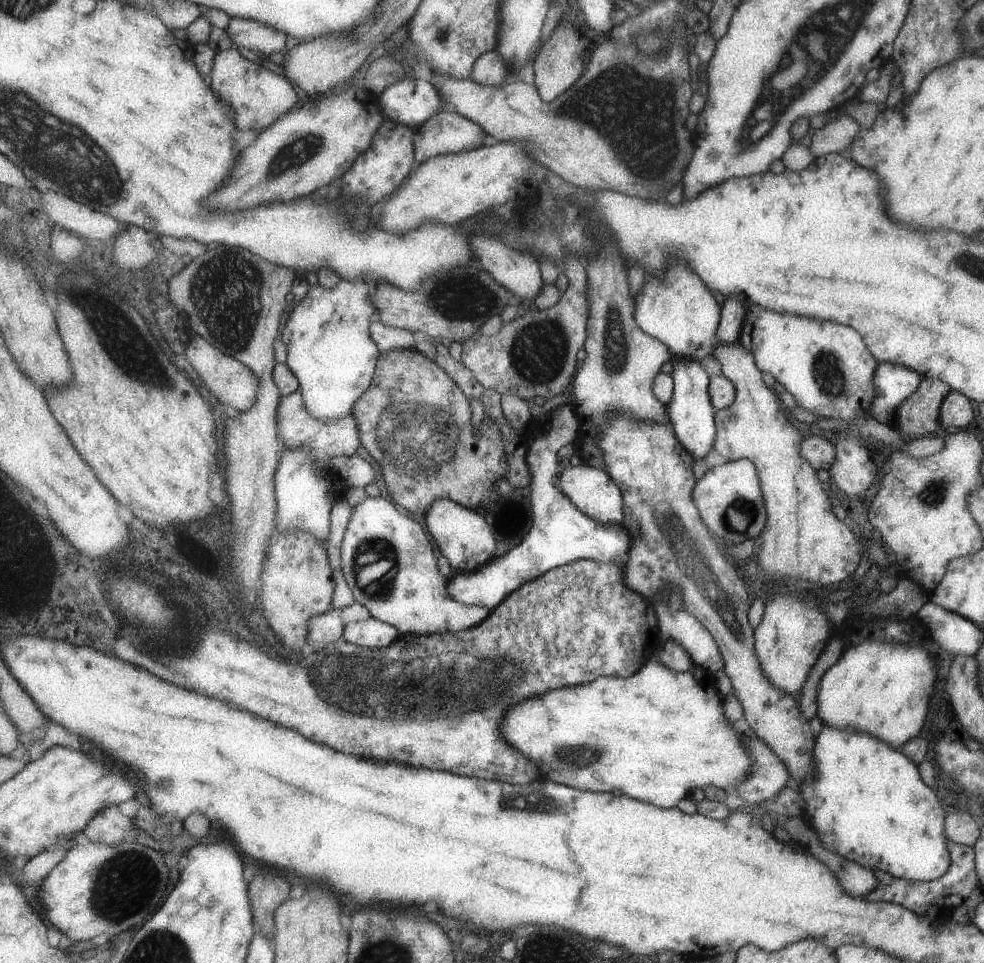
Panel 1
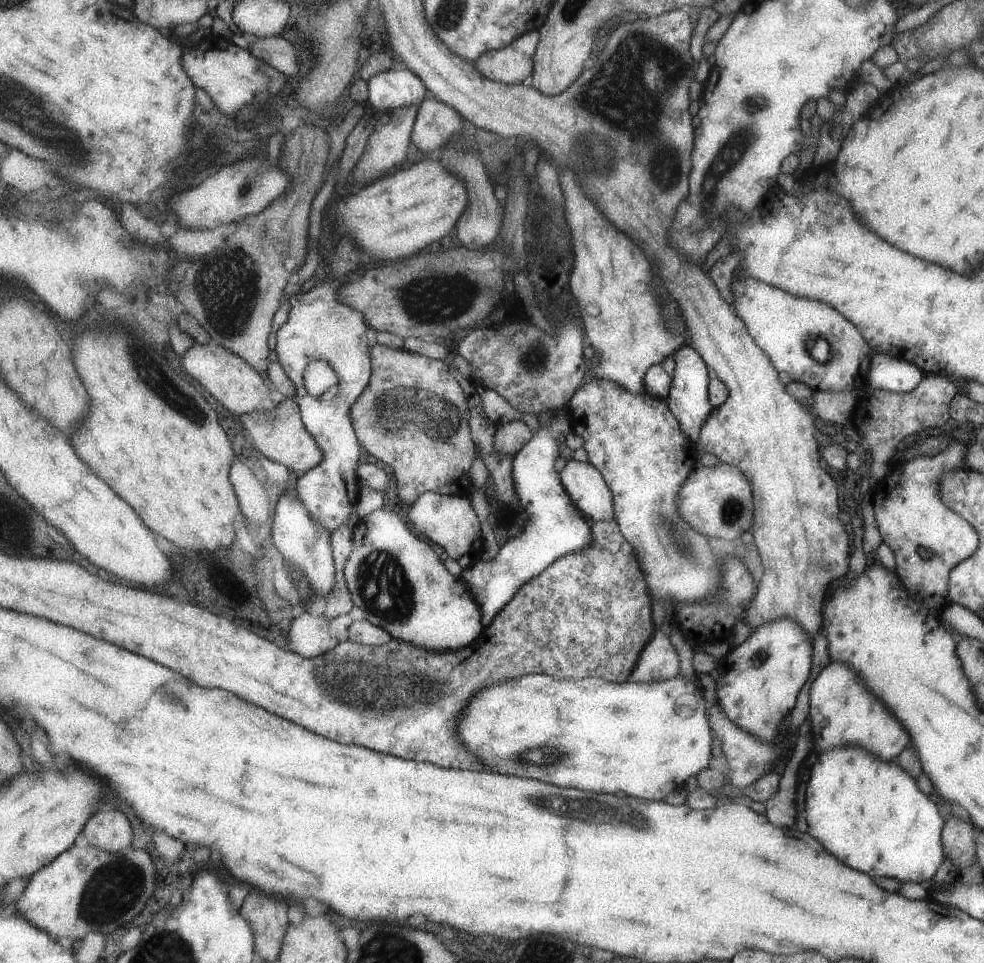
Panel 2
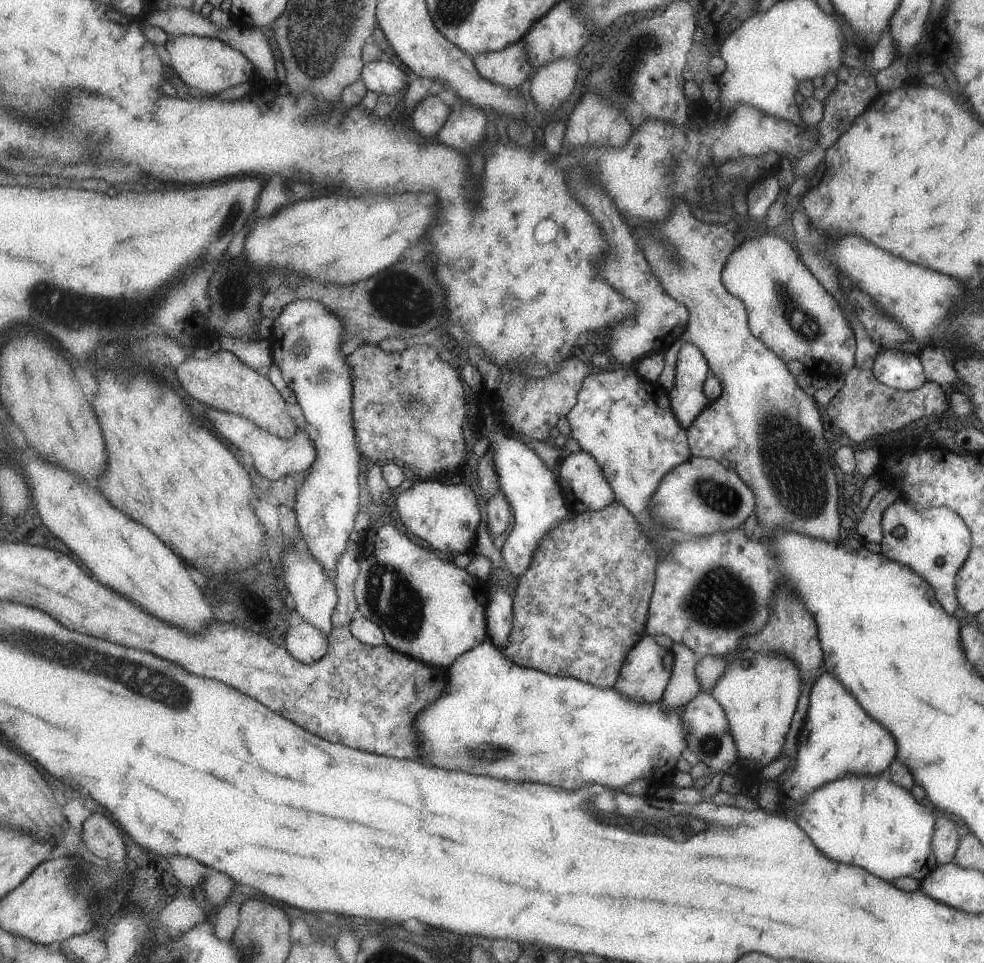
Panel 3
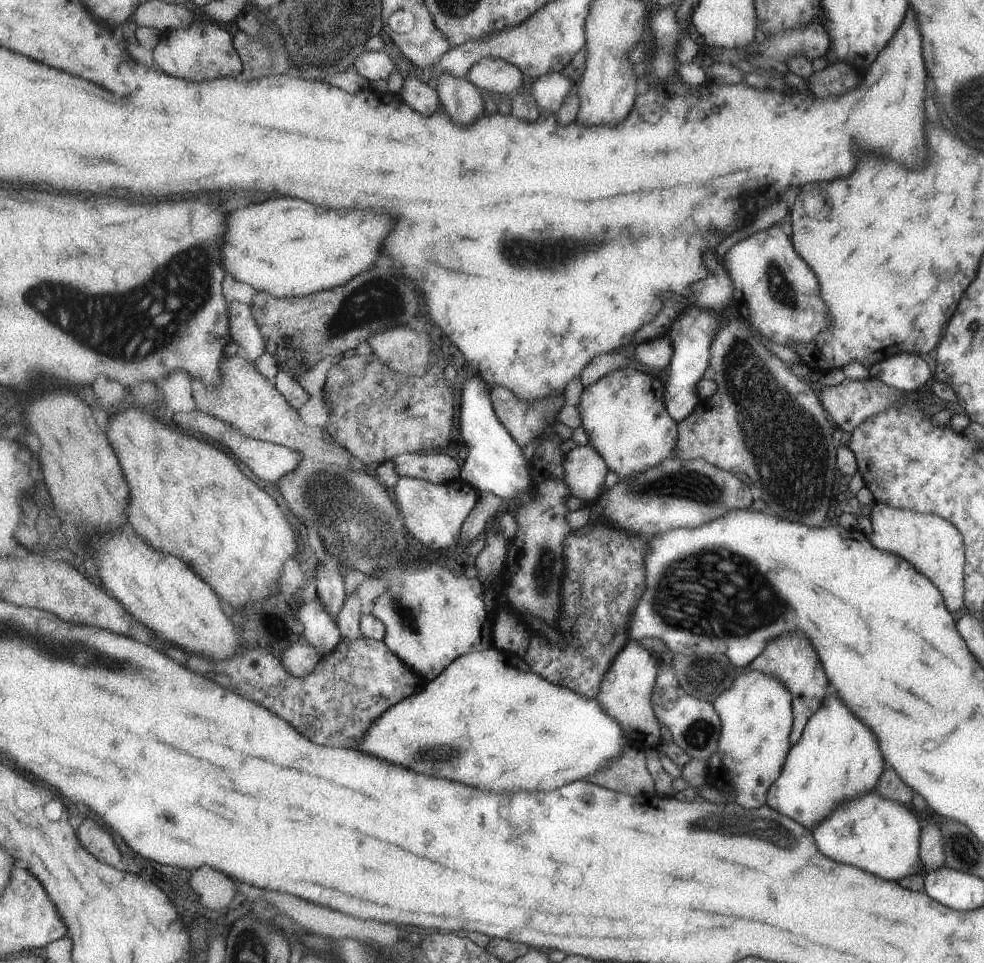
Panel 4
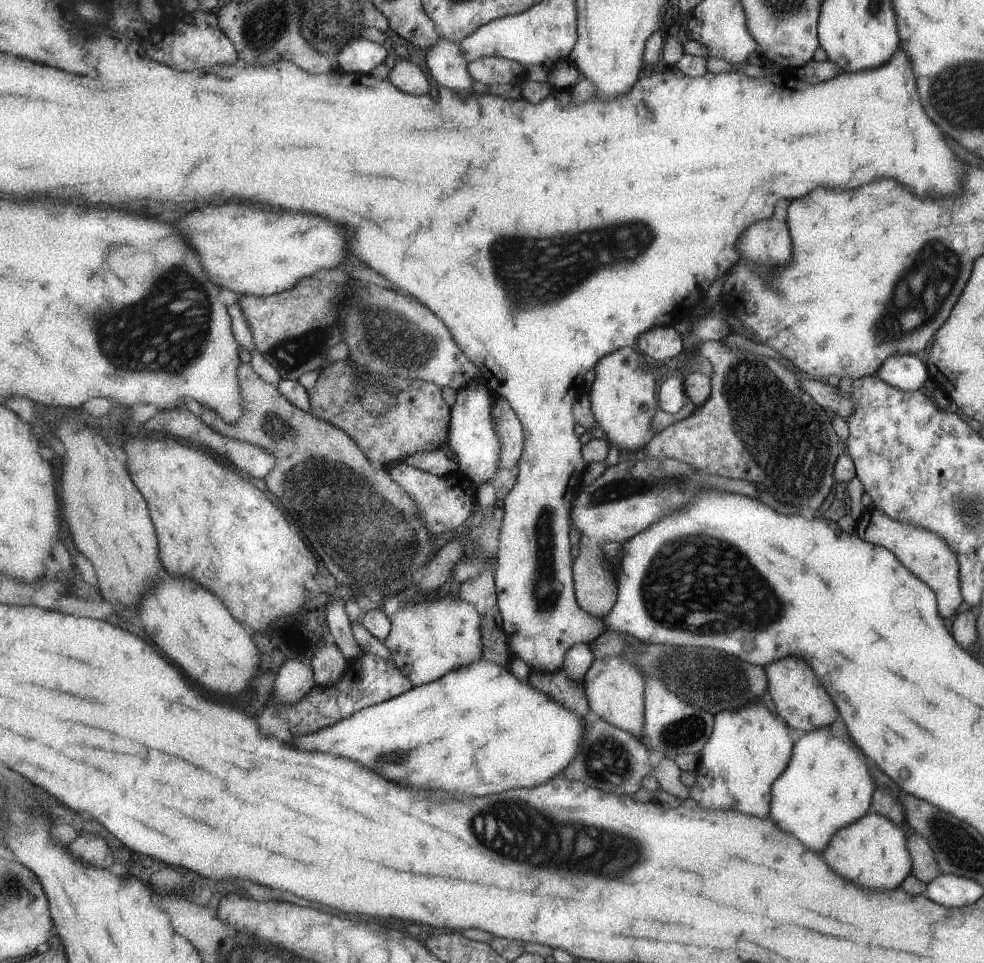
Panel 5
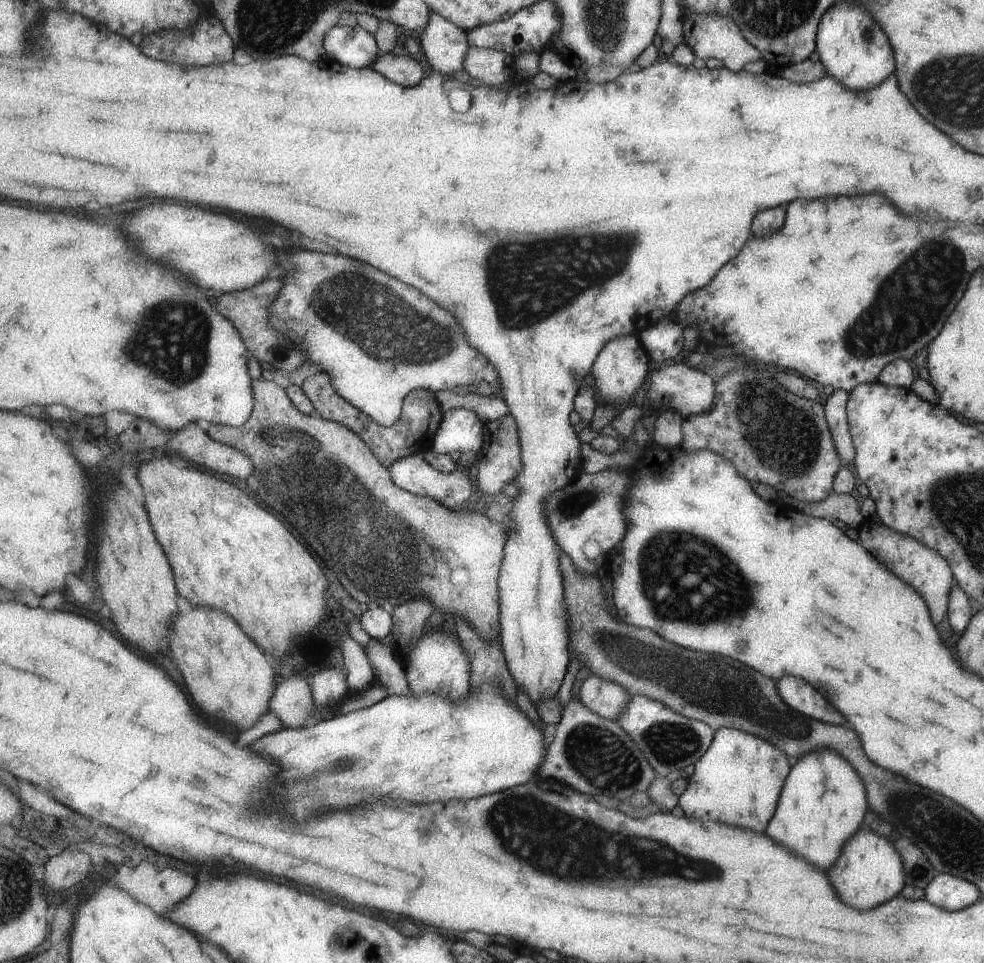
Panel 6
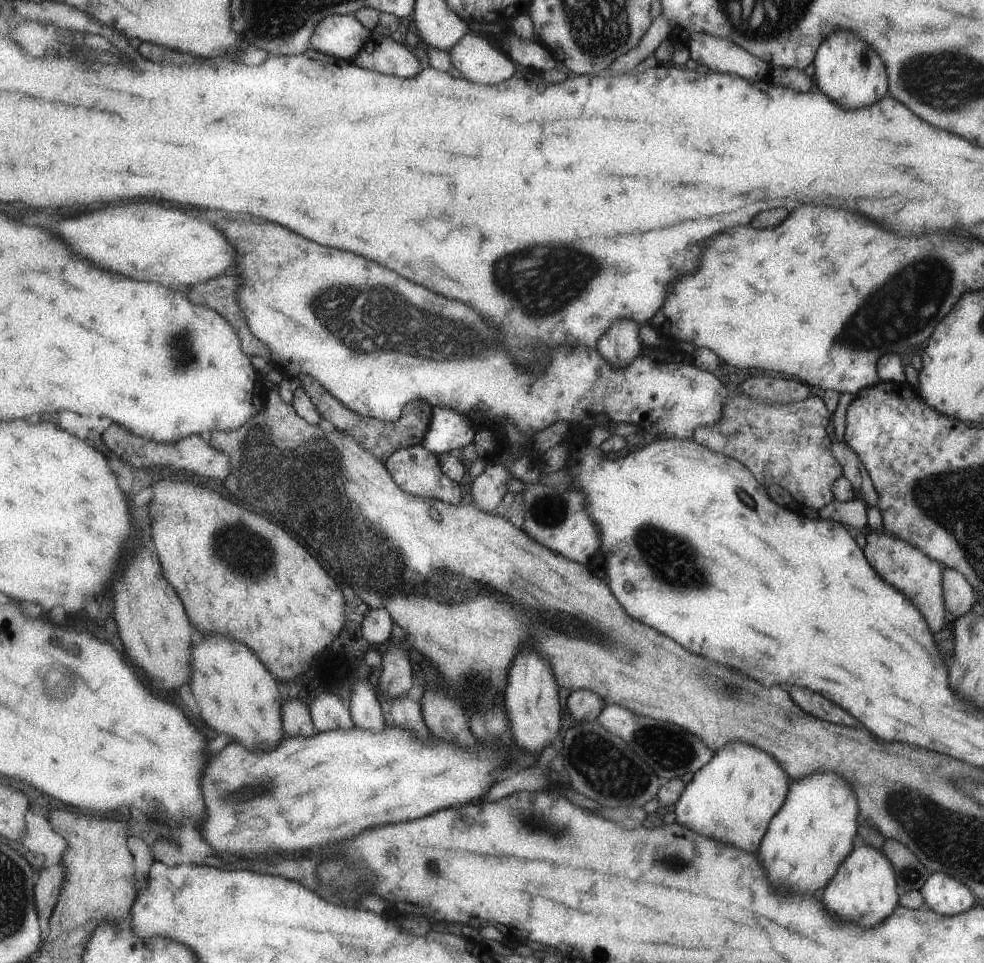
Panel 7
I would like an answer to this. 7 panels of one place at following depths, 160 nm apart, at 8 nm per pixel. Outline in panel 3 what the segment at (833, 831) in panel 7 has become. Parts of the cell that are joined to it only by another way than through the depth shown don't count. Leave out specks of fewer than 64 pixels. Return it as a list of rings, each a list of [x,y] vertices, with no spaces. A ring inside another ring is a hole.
[[[827,672],[818,676],[812,684],[806,717],[796,740],[794,767],[783,769],[775,778],[781,795],[778,812],[786,818],[793,818],[802,800],[821,785],[847,774],[868,777],[885,774],[895,756],[895,742],[891,734],[869,718],[855,698]]]

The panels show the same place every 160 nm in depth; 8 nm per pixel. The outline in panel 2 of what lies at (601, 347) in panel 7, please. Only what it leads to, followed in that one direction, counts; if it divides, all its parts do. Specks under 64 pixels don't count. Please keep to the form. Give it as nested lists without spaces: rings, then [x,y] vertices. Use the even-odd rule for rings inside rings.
[[[590,377],[585,386],[578,388],[572,396],[568,410],[571,432],[582,438],[587,460],[596,469],[601,468],[601,476],[614,496],[614,519],[635,550],[636,563],[644,573],[651,598],[688,603],[712,599],[720,591],[722,581],[719,562],[707,546],[707,537],[693,530],[676,508],[679,490],[695,467],[696,445],[684,435],[667,400],[652,397],[645,390],[641,394],[633,394],[612,380]]]

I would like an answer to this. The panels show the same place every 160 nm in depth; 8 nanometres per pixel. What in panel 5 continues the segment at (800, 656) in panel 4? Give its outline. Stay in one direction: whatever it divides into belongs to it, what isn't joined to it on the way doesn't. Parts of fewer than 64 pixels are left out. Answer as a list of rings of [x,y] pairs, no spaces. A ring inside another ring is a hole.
[[[783,658],[763,668],[768,681],[767,698],[777,716],[782,718],[785,724],[808,733],[812,729],[827,727],[827,724],[831,724],[837,718],[835,706],[831,704],[827,692],[819,686],[817,676],[805,662],[797,658]]]

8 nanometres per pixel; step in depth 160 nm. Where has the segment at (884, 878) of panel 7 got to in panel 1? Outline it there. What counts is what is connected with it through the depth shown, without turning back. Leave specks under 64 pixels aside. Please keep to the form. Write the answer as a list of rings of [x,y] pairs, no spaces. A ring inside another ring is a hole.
[[[822,725],[818,736],[815,738],[815,746],[812,750],[813,774],[816,774],[812,779],[805,779],[800,782],[799,792],[804,801],[803,818],[809,823],[815,831],[822,847],[825,847],[829,852],[834,852],[837,856],[847,859],[848,861],[857,863],[863,868],[875,871],[882,878],[903,878],[903,880],[918,880],[927,882],[933,879],[938,879],[945,871],[948,870],[951,860],[948,852],[947,840],[943,838],[943,810],[933,794],[934,790],[929,790],[925,786],[924,781],[919,778],[917,768],[902,752],[893,750],[893,746],[888,745],[885,741],[879,740],[870,734],[862,731],[848,731],[829,725]]]

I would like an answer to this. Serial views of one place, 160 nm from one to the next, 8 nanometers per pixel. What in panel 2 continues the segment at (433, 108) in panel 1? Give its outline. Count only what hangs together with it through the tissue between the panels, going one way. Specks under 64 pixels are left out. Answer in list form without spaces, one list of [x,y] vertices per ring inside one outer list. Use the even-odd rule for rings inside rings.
[[[387,69],[373,74],[368,80],[370,110],[377,113],[392,111],[395,107],[417,105],[427,96],[420,77],[409,69]]]

